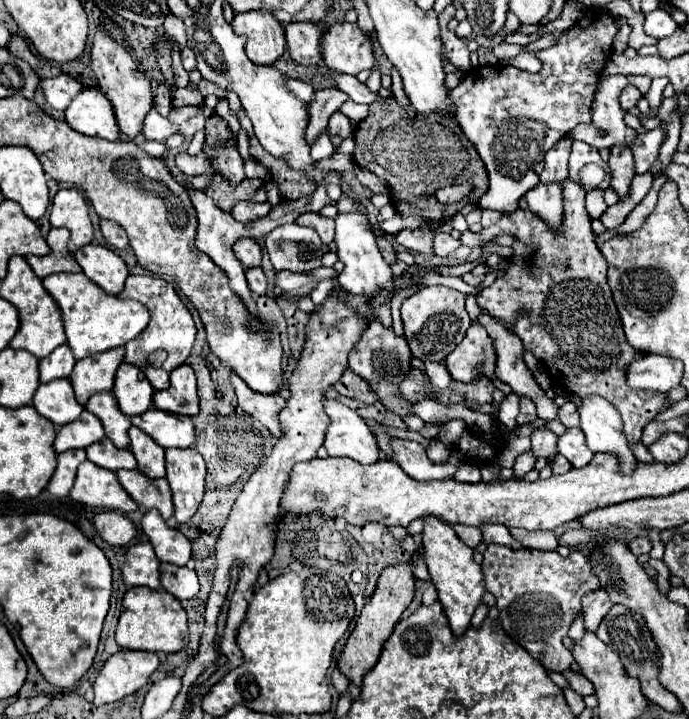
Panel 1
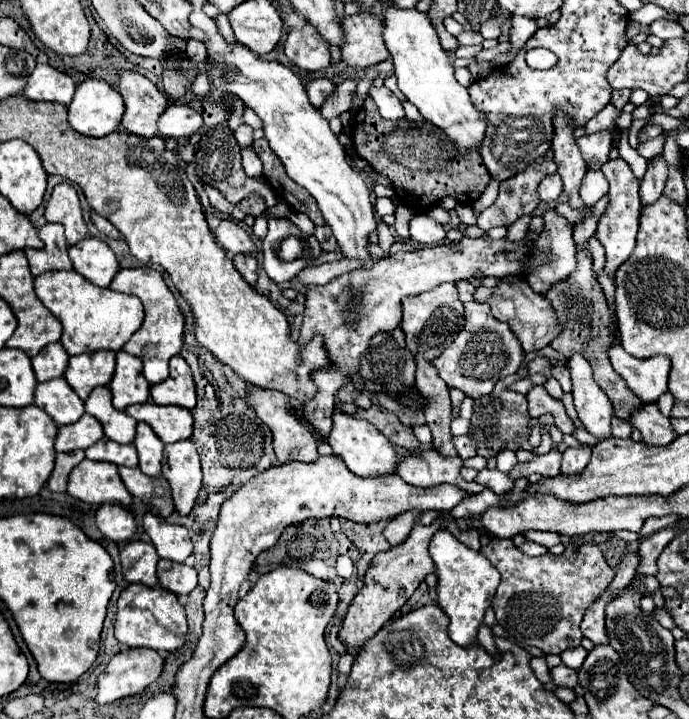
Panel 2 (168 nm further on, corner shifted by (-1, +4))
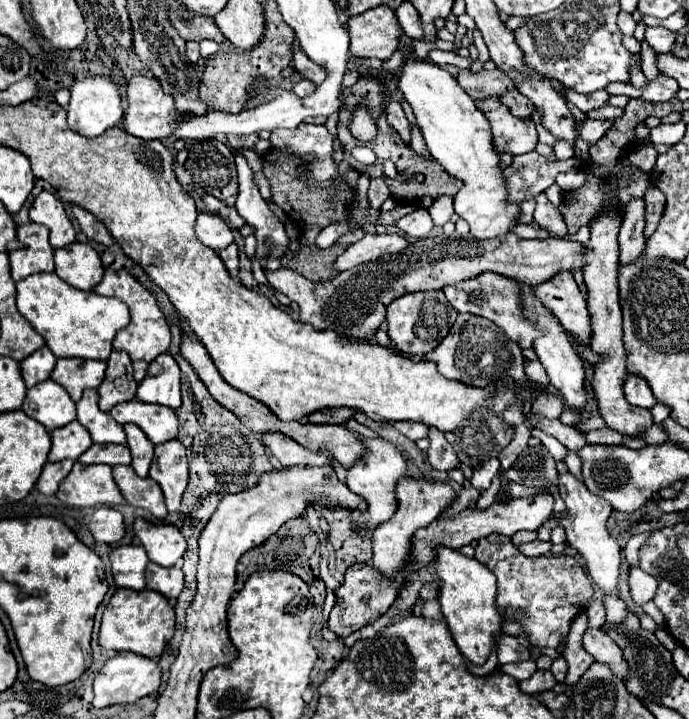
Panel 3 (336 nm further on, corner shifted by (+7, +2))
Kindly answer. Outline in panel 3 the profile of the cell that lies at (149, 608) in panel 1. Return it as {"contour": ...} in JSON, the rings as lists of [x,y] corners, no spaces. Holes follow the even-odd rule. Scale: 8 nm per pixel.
{"contour":[[[118,589],[108,601],[102,625],[100,625],[100,647],[108,651],[130,651],[142,657],[160,657],[168,641],[174,637],[174,609],[168,599],[156,591],[142,589]]]}

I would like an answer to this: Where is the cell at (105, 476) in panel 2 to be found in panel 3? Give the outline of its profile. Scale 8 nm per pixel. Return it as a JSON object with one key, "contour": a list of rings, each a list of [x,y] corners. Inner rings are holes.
{"contour":[[[74,463],[70,475],[60,483],[56,497],[72,507],[120,505],[124,497],[112,479],[110,465],[82,465]]]}

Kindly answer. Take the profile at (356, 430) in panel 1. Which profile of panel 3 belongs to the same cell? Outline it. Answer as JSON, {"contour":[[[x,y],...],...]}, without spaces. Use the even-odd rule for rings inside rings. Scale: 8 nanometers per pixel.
{"contour":[[[376,437],[376,439],[362,439],[368,447],[368,451],[364,453],[364,457],[360,461],[356,461],[354,467],[348,469],[348,489],[356,495],[360,495],[366,503],[368,503],[368,517],[370,517],[370,527],[376,527],[384,521],[388,521],[396,509],[398,509],[398,499],[396,499],[396,485],[398,479],[406,475],[408,465],[402,457],[402,453],[388,441]]]}

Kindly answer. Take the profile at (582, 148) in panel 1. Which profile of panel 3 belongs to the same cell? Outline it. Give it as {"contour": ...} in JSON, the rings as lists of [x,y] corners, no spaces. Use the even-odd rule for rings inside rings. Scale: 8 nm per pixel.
{"contour":[[[586,119],[582,129],[580,129],[580,137],[586,143],[594,143],[598,141],[608,129],[612,127],[612,119]]]}

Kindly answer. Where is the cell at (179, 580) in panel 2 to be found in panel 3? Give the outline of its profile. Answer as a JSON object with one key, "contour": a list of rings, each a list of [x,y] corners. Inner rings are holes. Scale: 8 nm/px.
{"contour":[[[148,563],[146,587],[162,593],[166,599],[176,599],[184,587],[184,573],[178,567],[158,567],[156,563]]]}

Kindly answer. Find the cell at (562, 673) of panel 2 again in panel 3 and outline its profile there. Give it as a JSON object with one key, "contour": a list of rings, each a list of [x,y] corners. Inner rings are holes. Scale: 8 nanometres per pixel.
{"contour":[[[536,671],[530,679],[518,681],[518,687],[520,687],[524,693],[528,693],[528,695],[554,689],[554,685],[556,685],[556,679],[554,679],[552,671]]]}

